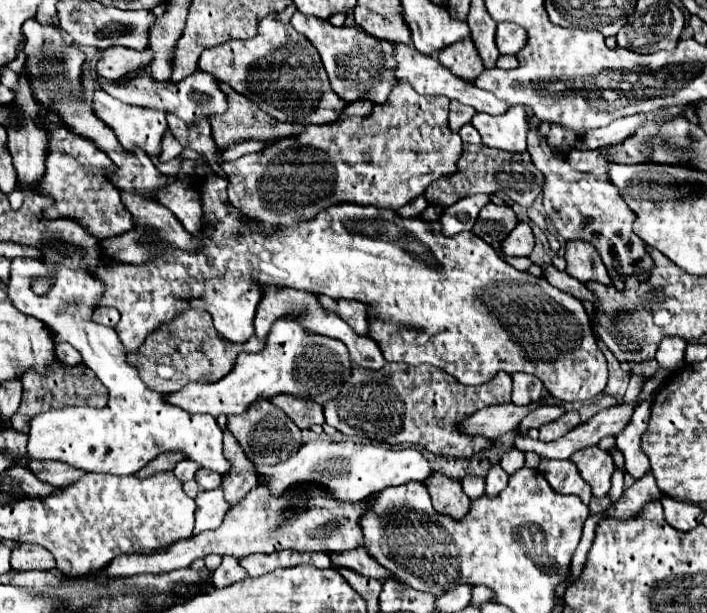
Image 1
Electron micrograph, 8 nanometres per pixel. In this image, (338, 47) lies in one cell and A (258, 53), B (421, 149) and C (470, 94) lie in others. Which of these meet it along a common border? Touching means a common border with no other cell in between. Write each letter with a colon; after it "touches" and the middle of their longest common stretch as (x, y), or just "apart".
A: touches (319, 57)
B: touches (388, 94)
C: touches (395, 62)

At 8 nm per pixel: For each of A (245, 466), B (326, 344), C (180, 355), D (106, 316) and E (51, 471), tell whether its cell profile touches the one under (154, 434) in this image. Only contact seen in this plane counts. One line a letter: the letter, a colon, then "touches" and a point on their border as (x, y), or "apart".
A: touches (223, 453)
B: touches (187, 410)
C: touches (141, 378)
D: touches (99, 322)
E: touches (60, 461)

